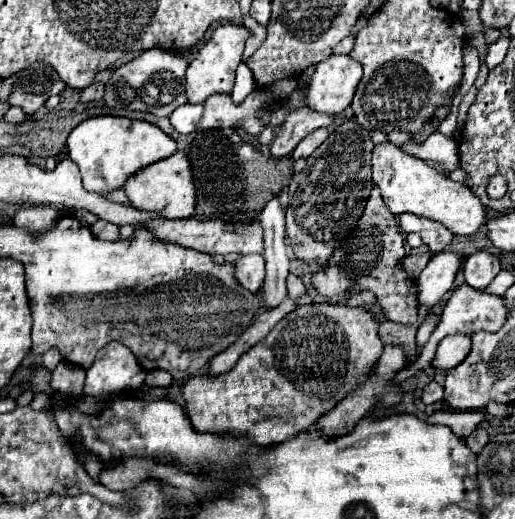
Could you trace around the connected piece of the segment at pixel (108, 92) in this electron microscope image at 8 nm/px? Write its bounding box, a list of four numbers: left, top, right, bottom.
[103,50,189,116]

